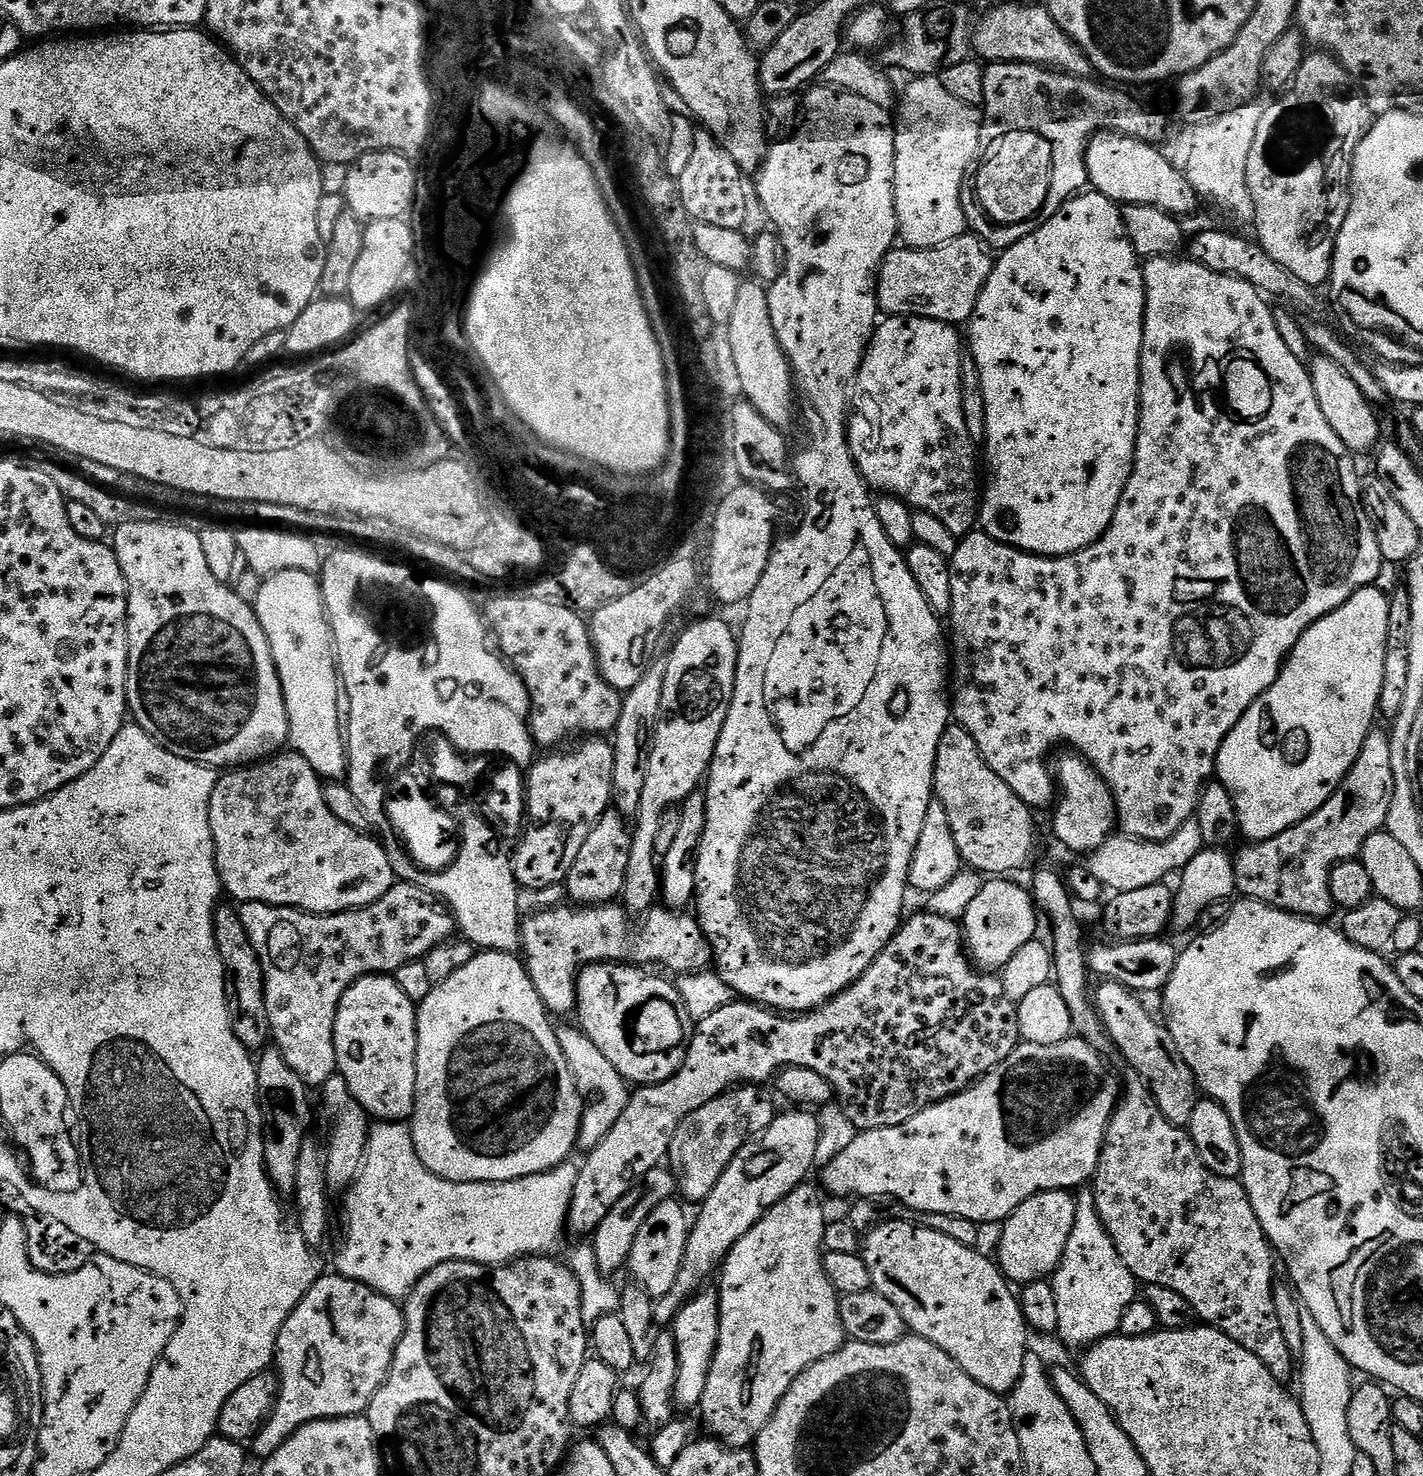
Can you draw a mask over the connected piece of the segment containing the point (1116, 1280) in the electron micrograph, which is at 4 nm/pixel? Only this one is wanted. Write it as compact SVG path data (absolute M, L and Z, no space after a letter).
M1091 1191L1083 1192L1076 1196L1076 1221L1074 1230L1070 1230L1070 1242L1066 1242L1066 1250L1050 1280L1058 1301L1056 1332L1070 1347L1079 1350L1117 1335L1126 1306L1138 1298L1136 1275L1122 1262L1096 1209L1095 1195Z

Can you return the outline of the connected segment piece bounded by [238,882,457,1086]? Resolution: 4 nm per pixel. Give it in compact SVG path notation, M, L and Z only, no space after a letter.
M397 882L392 885L392 889L388 891L378 902L374 902L368 908L358 908L354 912L337 912L335 916L318 916L310 912L302 912L295 908L272 908L268 904L240 904L238 911L242 918L242 926L246 926L246 934L250 938L250 942L254 946L254 950L258 954L258 958L262 962L262 970L264 971L264 993L266 994L266 1014L268 1021L272 1027L270 1036L274 1041L275 1047L279 1048L282 1058L286 1062L286 1066L290 1066L290 1070L298 1076L305 1086L323 1086L337 1075L336 1066L336 1047L334 1046L334 1026L336 1025L336 1015L340 1009L342 998L353 984L357 984L364 976L375 976L377 974L395 974L400 968L407 964L415 964L423 961L426 956L434 951L440 944L447 944L453 939L454 933L457 931L456 918L446 907L440 897L433 892L426 891L415 882Z

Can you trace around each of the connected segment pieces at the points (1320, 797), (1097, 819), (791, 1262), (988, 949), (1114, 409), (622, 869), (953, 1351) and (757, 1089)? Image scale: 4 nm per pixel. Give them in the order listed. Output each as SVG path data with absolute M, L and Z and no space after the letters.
M1373 586L1363 588L1351 596L1343 607L1324 616L1317 624L1304 632L1302 638L1293 646L1288 654L1288 659L1284 661L1284 666L1280 670L1280 677L1255 700L1242 714L1242 718L1230 730L1230 734L1222 742L1220 752L1216 755L1216 771L1219 783L1223 784L1232 799L1232 807L1236 810L1236 822L1239 831L1244 832L1245 841L1263 842L1272 840L1276 836L1281 836L1283 832L1289 832L1291 828L1303 825L1307 816L1312 816L1320 807L1327 805L1331 801L1332 795L1336 793L1340 783L1348 777L1360 751L1362 750L1366 738L1374 731L1375 720L1378 720L1378 709L1380 707L1380 695L1382 694L1382 678L1384 677L1384 667L1386 666L1386 650L1388 649L1388 623L1390 622L1390 610L1388 609L1389 597L1383 596L1379 592L1379 587Z
M1079 754L1068 755L1072 756L1062 757L1060 765L1055 765L1054 768L1054 779L1058 785L1058 799L1054 805L1054 811L1051 813L1051 815L1053 814L1052 832L1070 851L1091 854L1103 844L1107 844L1108 839L1117 831L1116 803L1108 788L1108 783L1093 770L1091 764Z
M805 1182L790 1190L790 1194L775 1204L746 1238L734 1245L718 1272L718 1346L710 1366L710 1378L706 1378L706 1391L702 1394L698 1415L712 1431L709 1433L731 1448L755 1445L758 1434L766 1422L770 1422L794 1378L814 1362L838 1351L846 1342L840 1317L840 1296L824 1269L825 1197L817 1185L816 1188L812 1182Z
M992 878L983 886L978 898L962 918L966 952L981 969L1000 970L1037 935L1035 899L1027 887L1015 884L1012 878Z
M1095 190L1073 195L1071 200L1064 201L1063 206L1055 209L1036 231L1003 249L993 263L992 274L978 298L976 313L970 321L971 328L970 358L978 366L982 394L986 398L986 434L982 448L988 451L988 476L986 472L979 527L990 538L1021 552L1030 552L1033 556L1075 556L1108 533L1136 457L1136 435L1140 425L1140 355L1144 337L1144 270L1141 258L1128 239L1121 205Z
M615 810L602 814L602 818L590 830L586 846L578 854L578 862L570 870L566 881L568 896L576 906L603 906L619 901L624 895L626 866L630 866L633 829L628 828L629 821Z
M886 1220L869 1227L867 1229L868 1237L866 1234L862 1240L862 1255L866 1262L866 1268L870 1270L872 1288L878 1294L890 1298L890 1302L894 1302L894 1306L898 1306L898 1314L902 1314L905 1325L915 1335L922 1336L942 1350L946 1350L946 1354L950 1354L950 1358L954 1358L958 1362L958 1366L962 1366L962 1370L966 1370L966 1374L970 1374L979 1384L986 1386L986 1390L1001 1394L1011 1393L1014 1385L1022 1378L1022 1366L1026 1362L1030 1351L1030 1345L1028 1345L1030 1329L1020 1309L1020 1301L1017 1293L1014 1291L1013 1285L1010 1283L1008 1277L1000 1271L999 1263L993 1257L991 1260L990 1257L976 1252L980 1250L977 1250L975 1247L950 1238L950 1234L942 1234L933 1228L925 1228L923 1223L916 1222L916 1224L911 1224L908 1220Z
M737 1086L694 1110L694 1114L690 1114L682 1126L678 1126L666 1164L676 1175L679 1195L685 1201L703 1202L710 1190L718 1186L718 1178L722 1178L726 1166L730 1166L738 1150L761 1136L770 1122L774 1122L778 1107L764 1091L760 1086Z

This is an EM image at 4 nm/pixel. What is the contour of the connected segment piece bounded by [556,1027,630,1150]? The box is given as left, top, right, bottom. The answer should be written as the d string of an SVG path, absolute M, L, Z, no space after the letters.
M575 1027L557 1031L556 1037L562 1046L562 1054L568 1063L568 1069L572 1072L572 1077L576 1083L576 1088L580 1091L580 1098L584 1101L584 1112L580 1116L580 1138L579 1147L584 1150L597 1148L610 1130L622 1118L622 1110L626 1110L630 1095L629 1081L624 1079L618 1070L614 1070L610 1058L590 1042L586 1033L577 1030Z

